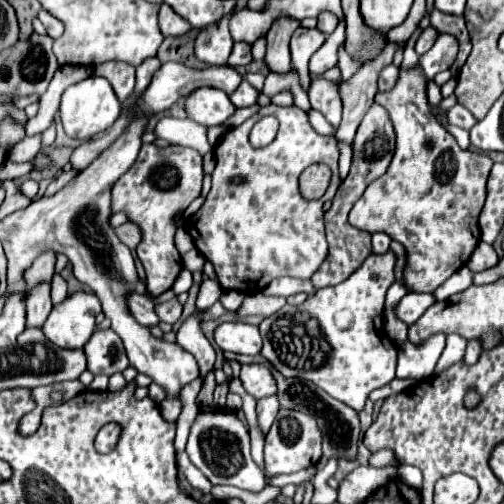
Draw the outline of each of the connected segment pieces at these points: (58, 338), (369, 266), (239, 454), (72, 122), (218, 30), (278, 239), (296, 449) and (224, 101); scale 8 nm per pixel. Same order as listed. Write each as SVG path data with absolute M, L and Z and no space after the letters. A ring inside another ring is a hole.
M75 292L61 304L53 306L45 320L45 336L61 348L83 348L95 330L95 318L101 312L97 296L89 292Z
M371 254L349 280L317 290L301 306L285 306L261 326L265 358L283 374L311 380L329 396L361 412L371 390L395 378L397 346L383 330L385 292L395 282L395 254Z
M219 410L213 414L201 412L191 428L187 454L189 454L189 460L209 478L211 484L231 484L251 492L263 490L265 476L251 458L249 432L245 430L245 426L239 422L235 414L219 412Z
M89 76L85 80L69 86L61 96L59 116L61 116L63 130L67 132L67 136L77 138L81 142L107 130L119 118L119 114L121 114L121 102L117 100L111 84L101 76Z
M221 18L219 22L205 26L199 30L195 38L195 56L211 66L223 66L231 54L231 34L227 28L229 18Z
M269 104L241 126L229 128L213 152L215 170L211 174L211 192L199 212L185 220L185 228L201 254L213 264L221 288L253 294L281 276L311 278L327 256L323 204L339 188L339 148L335 136L317 134L307 114L297 106ZM269 114L279 120L279 132L269 146L253 148L249 132L257 120ZM319 162L331 168L331 182L325 196L309 202L299 194L297 178L307 166ZM235 176L243 182L233 184L231 178Z
M281 408L271 430L265 436L265 472L269 476L275 476L275 474L291 474L315 466L321 458L321 440L323 434L313 416L297 410Z
M199 88L187 96L185 112L197 124L219 126L235 112L235 106L225 92L217 88Z

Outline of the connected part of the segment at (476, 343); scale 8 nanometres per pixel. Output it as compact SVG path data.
M481 340L468 341L466 346L466 351L463 357L464 362L467 365L475 364L480 357L481 350L483 350L483 348L481 348Z

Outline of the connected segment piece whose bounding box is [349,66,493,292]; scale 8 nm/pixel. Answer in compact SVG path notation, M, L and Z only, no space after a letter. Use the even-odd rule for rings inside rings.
M421 66L413 68L413 72L401 72L395 88L389 92L379 92L375 96L375 102L385 106L391 116L397 134L395 154L387 172L371 182L365 194L355 202L349 214L349 222L359 230L367 230L371 234L385 232L393 240L401 242L407 250L407 264L403 272L407 290L435 292L437 286L441 286L453 272L467 264L479 244L479 214L485 204L487 178L493 160L487 154L461 150L453 136L449 136L449 132L429 112L429 102L425 96L425 74L421 72Z

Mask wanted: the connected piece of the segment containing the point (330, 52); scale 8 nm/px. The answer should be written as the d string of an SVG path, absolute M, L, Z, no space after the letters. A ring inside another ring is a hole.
M345 20L339 22L339 26L327 38L327 42L311 56L311 60L309 60L309 74L313 78L321 76L325 70L337 66L337 50L339 50L339 44L343 44L343 42L345 42Z

